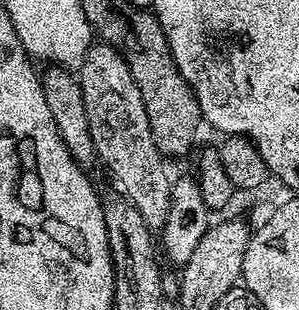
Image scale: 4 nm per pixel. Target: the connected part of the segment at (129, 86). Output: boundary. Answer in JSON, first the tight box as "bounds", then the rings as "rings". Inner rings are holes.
{"bounds":[80,42,172,233],"rings":[[[95,42],[80,64],[80,82],[84,93],[84,109],[88,109],[88,129],[92,129],[95,156],[114,174],[115,181],[124,189],[125,197],[144,217],[148,229],[153,233],[162,232],[168,221],[172,175],[166,172],[167,160],[160,153],[156,141],[150,138],[150,123],[146,119],[142,94],[140,89],[136,89],[136,81],[124,57],[109,43]]]}

